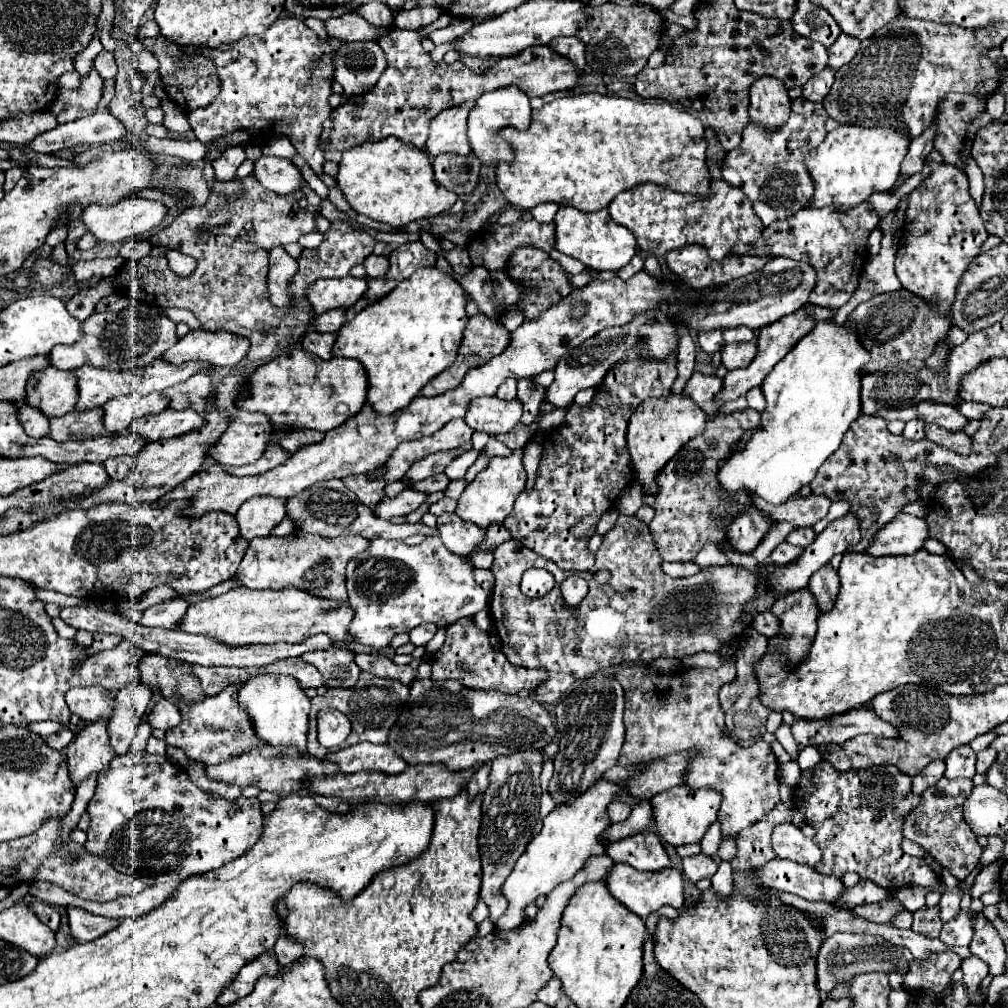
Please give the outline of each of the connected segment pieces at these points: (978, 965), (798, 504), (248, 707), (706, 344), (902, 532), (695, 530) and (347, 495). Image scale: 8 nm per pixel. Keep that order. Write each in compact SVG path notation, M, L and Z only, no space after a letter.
M968 956L968 958L962 962L962 972L964 972L964 984L966 984L966 988L968 988L970 994L974 994L976 988L980 986L980 982L988 976L986 962L982 962L982 960L976 958L976 956Z
M810 496L810 498L790 498L790 502L786 502L786 506L770 506L768 502L758 498L758 506L762 506L762 510L770 510L770 514L774 514L774 520L786 520L794 526L814 526L820 518L824 518L828 514L828 506L830 500L826 496Z
M272 674L254 676L238 692L238 702L248 712L252 728L260 740L264 740L268 746L294 746L306 754L310 700L294 678Z
M702 330L698 334L698 342L702 350L706 350L708 354L714 354L722 348L722 330Z
M896 514L866 548L874 556L896 556L896 554L914 554L924 548L924 542L930 538L928 524L924 518L910 514Z
M746 408L742 412L734 412L728 416L718 416L706 424L706 430L694 440L686 442L682 450L664 466L658 476L660 492L654 502L654 518L648 524L654 540L658 542L658 550L662 560L666 562L686 562L694 560L696 554L706 544L716 544L722 534L718 530L710 530L710 506L714 506L714 490L718 490L718 482L714 474L722 460L732 452L732 448L740 442L746 432L752 432L760 426L760 412Z
M330 480L330 482L320 482L314 484L290 498L286 498L286 516L294 520L294 526L302 532L310 532L310 534L320 534L324 538L336 538L336 536L344 536L344 534L356 534L362 538L388 538L388 540L404 540L412 534L424 534L430 536L432 530L422 524L392 524L388 520L382 520L378 516L372 514L372 510L358 502L356 494L344 486L342 480Z

